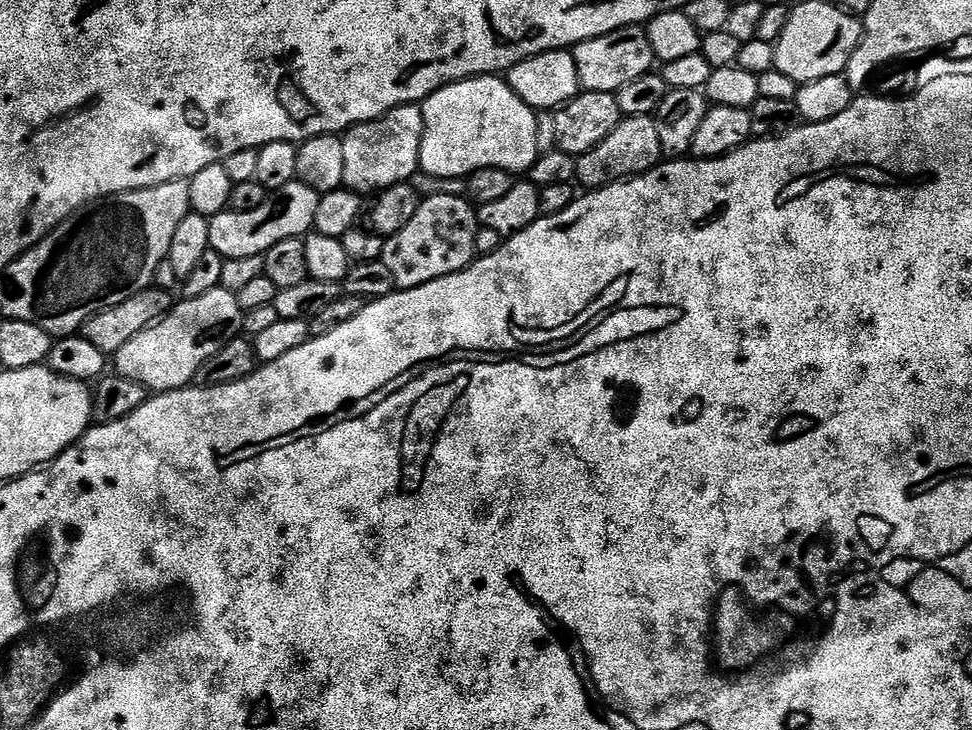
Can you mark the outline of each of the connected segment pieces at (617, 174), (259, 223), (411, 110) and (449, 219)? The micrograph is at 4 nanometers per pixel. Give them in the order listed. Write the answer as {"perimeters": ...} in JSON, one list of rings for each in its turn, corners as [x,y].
{"perimeters":[[[[629,116],[621,119],[619,126],[602,142],[598,142],[598,146],[575,157],[575,179],[581,180],[586,186],[585,189],[588,190],[605,188],[607,184],[623,182],[631,177],[640,176],[643,172],[649,172],[661,163],[661,160],[662,153],[655,119],[651,116],[642,118]]],[[[294,179],[286,186],[282,186],[275,194],[269,198],[258,210],[249,210],[246,214],[237,212],[222,211],[217,216],[211,217],[208,221],[210,226],[211,249],[222,256],[224,260],[233,260],[234,258],[250,258],[258,256],[270,250],[270,246],[278,246],[278,242],[286,242],[286,238],[303,238],[314,229],[314,214],[318,214],[318,202],[321,193],[310,190],[310,186],[300,183]]],[[[404,104],[393,112],[387,112],[378,120],[372,120],[369,124],[357,124],[343,133],[342,146],[346,174],[344,175],[344,187],[361,194],[379,193],[381,190],[395,184],[407,184],[413,175],[418,172],[420,166],[420,147],[424,137],[424,114],[417,105]]],[[[463,195],[423,197],[413,220],[384,241],[382,259],[394,274],[397,289],[417,288],[468,267],[478,256],[477,227],[477,209]]]]}

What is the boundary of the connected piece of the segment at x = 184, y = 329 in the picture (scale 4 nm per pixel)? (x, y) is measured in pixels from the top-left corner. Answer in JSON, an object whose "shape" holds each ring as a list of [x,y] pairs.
{"shape":[[[217,287],[210,289],[201,297],[184,298],[181,301],[181,304],[179,301],[172,311],[160,319],[157,324],[150,325],[146,330],[142,330],[142,334],[130,338],[130,342],[126,342],[126,346],[122,346],[122,350],[116,352],[115,375],[130,378],[134,382],[142,382],[142,386],[146,386],[156,394],[173,392],[176,388],[187,388],[195,381],[198,366],[202,366],[202,362],[206,362],[206,358],[214,358],[214,354],[218,354],[218,350],[222,350],[222,346],[226,346],[226,342],[235,340],[241,335],[244,313],[240,311],[236,293]]]}

